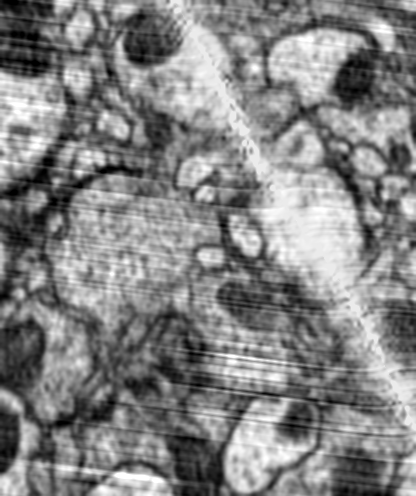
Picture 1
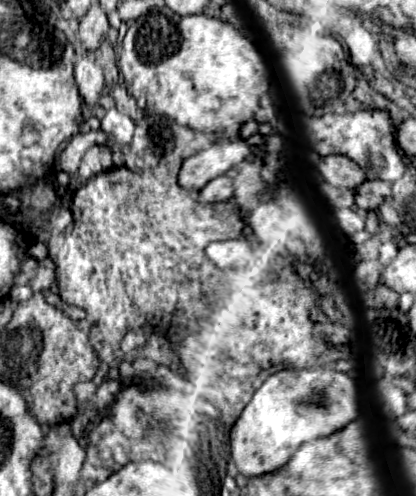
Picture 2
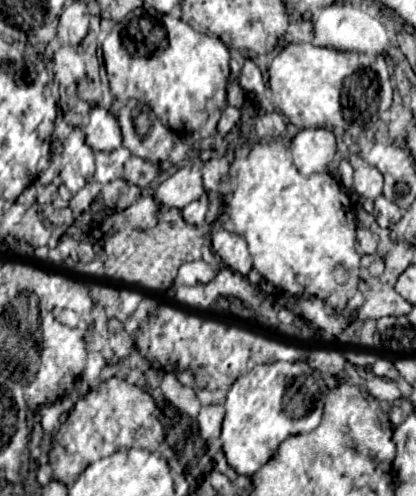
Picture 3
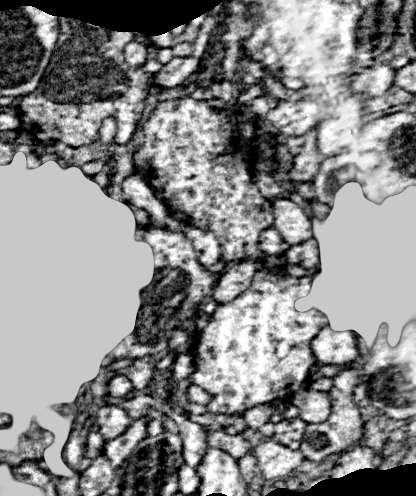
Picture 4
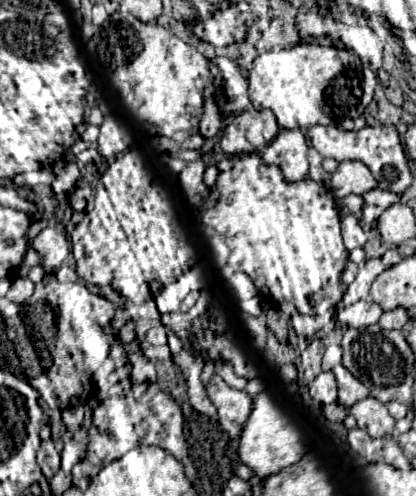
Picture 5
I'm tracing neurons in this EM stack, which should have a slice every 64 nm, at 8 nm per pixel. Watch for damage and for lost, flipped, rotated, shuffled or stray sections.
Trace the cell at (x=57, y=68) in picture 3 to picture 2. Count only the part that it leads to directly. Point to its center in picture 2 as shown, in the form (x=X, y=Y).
(x=90, y=80)

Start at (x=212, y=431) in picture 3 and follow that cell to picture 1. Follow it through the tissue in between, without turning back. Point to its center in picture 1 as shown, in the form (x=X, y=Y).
(x=217, y=423)

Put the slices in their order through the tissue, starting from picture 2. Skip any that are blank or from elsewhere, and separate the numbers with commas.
2, 1, 5, 4, 3

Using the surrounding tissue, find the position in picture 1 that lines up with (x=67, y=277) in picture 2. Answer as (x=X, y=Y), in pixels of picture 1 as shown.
(x=63, y=278)

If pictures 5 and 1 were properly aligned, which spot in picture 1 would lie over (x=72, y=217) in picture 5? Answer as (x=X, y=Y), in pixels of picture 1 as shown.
(x=45, y=242)

